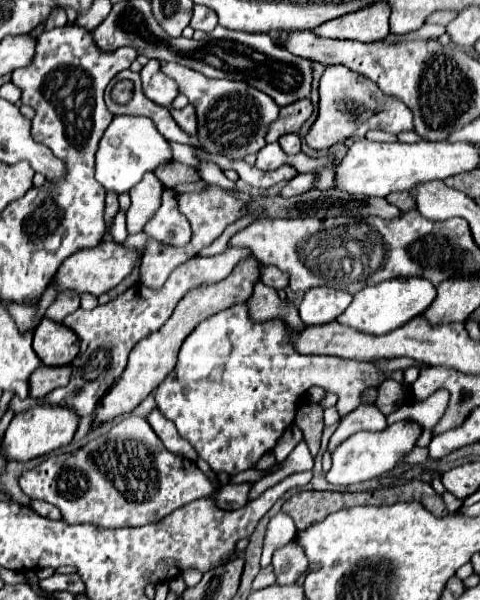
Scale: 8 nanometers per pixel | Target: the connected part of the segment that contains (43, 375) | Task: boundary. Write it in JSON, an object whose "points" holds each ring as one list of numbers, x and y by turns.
{"points":[[43,365,31,375,29,395,31,397,45,397,49,391,67,385,69,377,71,377,71,365,61,365,61,367]]}

